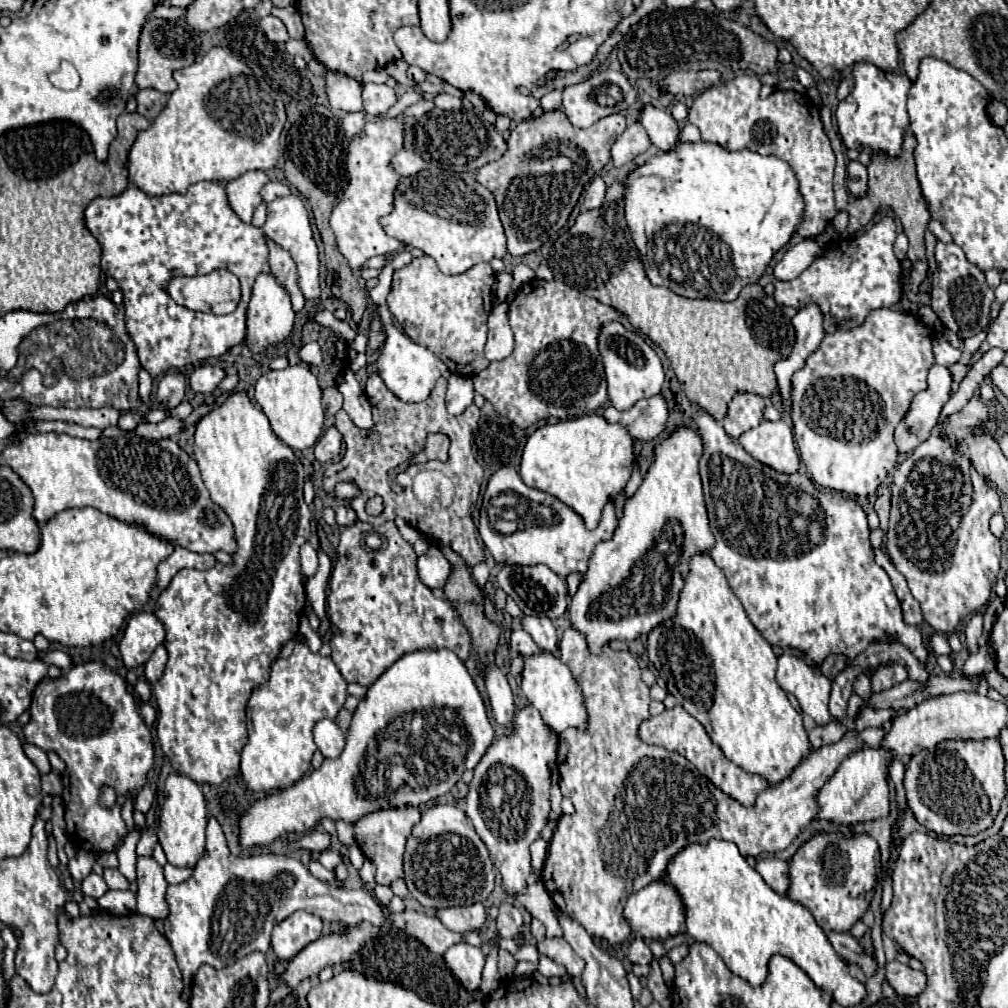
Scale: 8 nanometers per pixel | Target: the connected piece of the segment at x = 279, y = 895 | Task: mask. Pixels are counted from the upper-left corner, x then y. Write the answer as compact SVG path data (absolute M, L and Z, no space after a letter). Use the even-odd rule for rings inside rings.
M208 817L206 825L206 853L204 857L194 865L192 877L178 885L168 885L166 891L166 903L168 903L168 915L164 919L164 937L168 939L178 967L182 971L184 985L190 985L192 975L198 971L200 965L208 963L212 967L226 967L248 953L260 951L266 953L270 949L270 933L274 929L274 923L280 923L286 919L286 915L292 915L294 911L310 911L312 915L322 917L324 921L340 921L348 927L356 927L360 921L370 921L378 927L386 921L386 911L380 907L380 903L364 889L346 889L340 885L328 885L320 879L316 879L298 859L288 855L234 855L228 849L226 837L222 833L220 823L214 817ZM172 889L180 889L172 897Z

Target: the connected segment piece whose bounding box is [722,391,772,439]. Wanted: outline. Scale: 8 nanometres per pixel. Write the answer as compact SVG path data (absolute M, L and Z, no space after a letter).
M746 391L736 393L732 397L732 401L728 403L728 413L722 421L726 433L730 437L738 439L744 431L762 423L764 421L764 407L770 403L772 401L762 395L754 395L754 393L746 393Z

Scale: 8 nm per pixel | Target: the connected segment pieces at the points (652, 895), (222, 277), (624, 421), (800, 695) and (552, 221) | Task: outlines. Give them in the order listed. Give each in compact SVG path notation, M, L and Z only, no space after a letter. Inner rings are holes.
M654 881L654 883L646 885L644 889L632 893L628 897L628 901L624 905L624 919L628 921L628 925L632 927L634 933L640 933L646 939L660 939L660 941L664 941L670 935L680 933L680 929L684 925L684 911L682 911L680 895L668 883Z
M226 269L194 277L174 277L168 291L176 303L216 315L234 312L241 298L239 280Z
M656 395L654 401L646 399L642 403L634 405L628 411L622 411L618 423L626 427L632 437L648 441L648 439L654 439L660 431L664 431L668 409L666 409L666 401L660 395ZM642 403L646 405L642 407Z
M784 653L778 657L776 681L786 693L798 699L802 711L810 715L816 725L830 721L826 707L826 699L830 699L830 679L820 669L806 665L800 657Z
M556 109L552 113L544 113L538 119L522 121L510 131L506 153L498 161L480 167L476 179L496 197L500 219L508 237L508 251L512 255L526 255L530 251L536 251L544 241L550 239L552 233L560 231L566 225L568 215L572 213L582 193L582 187L612 159L610 147L624 133L624 129L626 119L622 113L602 117L590 129L578 129L570 125L570 121L562 115L562 109Z

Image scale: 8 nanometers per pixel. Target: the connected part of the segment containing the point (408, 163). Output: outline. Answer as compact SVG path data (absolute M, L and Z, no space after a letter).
M402 149L402 151L398 151L398 153L394 155L394 159L390 161L390 167L392 167L398 175L406 177L406 175L416 175L418 171L426 169L426 161L424 161L420 155L416 155L414 151Z

